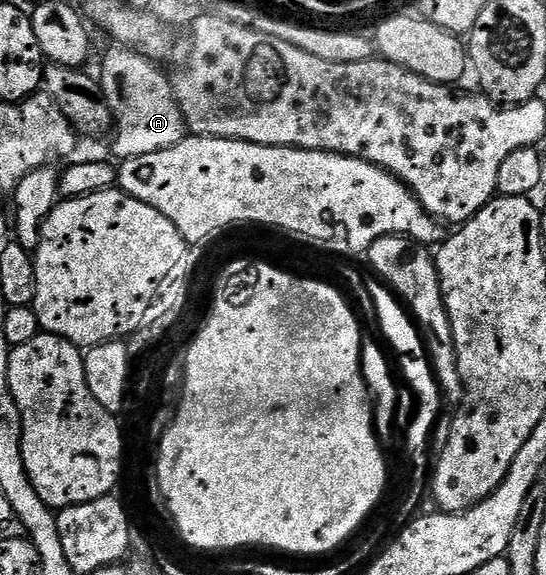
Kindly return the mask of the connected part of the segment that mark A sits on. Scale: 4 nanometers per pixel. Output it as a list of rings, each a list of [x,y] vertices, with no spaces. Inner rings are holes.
[[[122,46],[111,48],[103,58],[98,82],[113,116],[116,159],[125,161],[135,156],[150,155],[181,143],[188,137],[188,126],[175,100],[170,77],[165,76],[152,59],[137,51]]]

